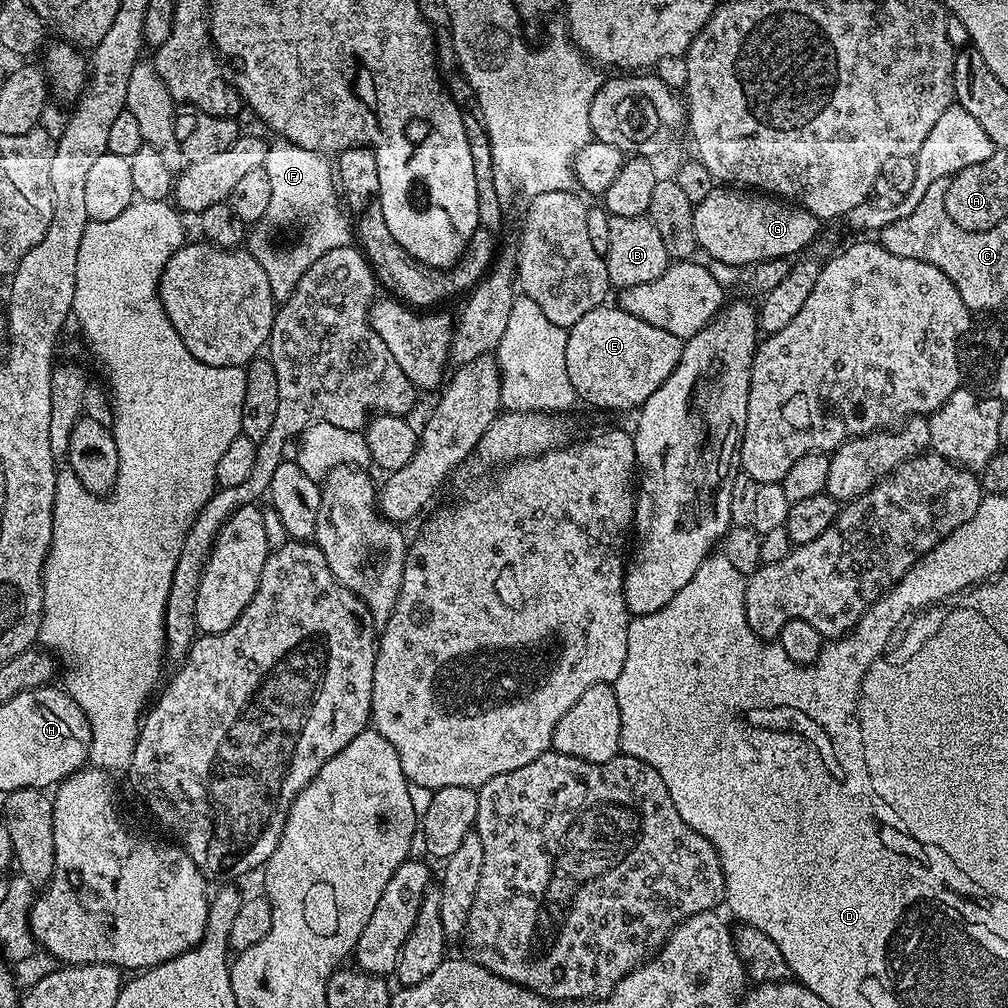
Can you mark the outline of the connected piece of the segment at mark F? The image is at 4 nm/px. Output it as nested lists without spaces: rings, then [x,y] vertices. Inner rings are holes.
[[[287,142],[273,143],[264,159],[263,167],[270,177],[270,206],[266,209],[263,223],[272,228],[304,224],[300,241],[289,248],[279,248],[278,245],[271,244],[264,232],[256,232],[253,236],[251,233],[247,237],[247,247],[252,256],[258,258],[262,270],[266,270],[266,278],[270,278],[272,297],[277,302],[287,300],[298,286],[302,274],[306,274],[308,267],[318,258],[322,258],[326,250],[346,248],[353,243],[354,232],[351,227],[348,229],[349,217],[338,199],[334,168],[333,165],[332,168],[328,165],[328,160],[327,155]]]

